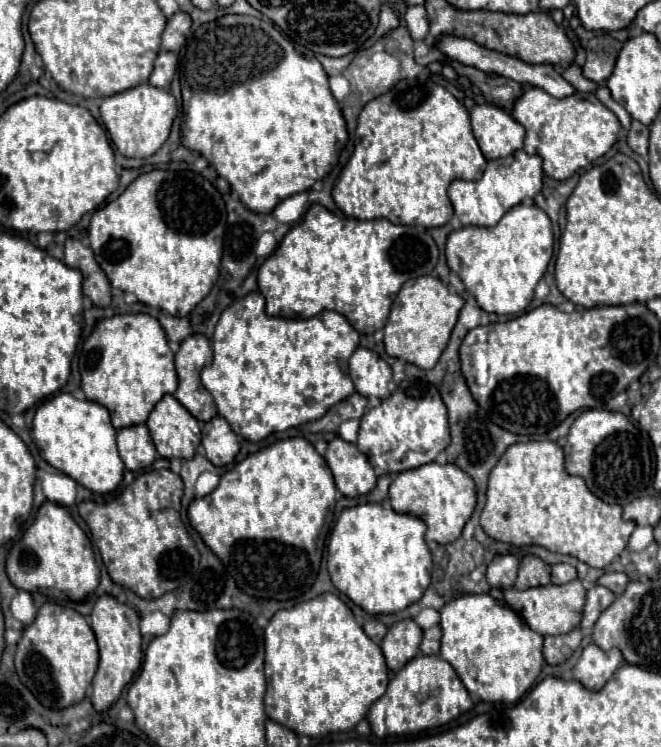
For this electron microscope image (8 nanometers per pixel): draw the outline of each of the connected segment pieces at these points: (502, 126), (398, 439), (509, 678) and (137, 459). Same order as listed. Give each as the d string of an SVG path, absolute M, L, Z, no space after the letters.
M478 104L470 112L472 130L486 160L504 158L524 146L524 128L502 108Z
M404 380L380 406L366 410L360 418L358 448L368 456L370 464L384 472L404 472L434 462L438 452L450 444L448 414L438 388L426 380Z
M460 594L446 602L440 610L440 628L440 658L450 662L460 680L464 682L466 690L480 696L484 702L518 702L542 670L542 636L534 632L512 608L498 602L490 594Z
M146 424L120 428L116 438L118 438L118 452L128 470L138 472L154 462L156 448L154 448L154 442L150 438Z

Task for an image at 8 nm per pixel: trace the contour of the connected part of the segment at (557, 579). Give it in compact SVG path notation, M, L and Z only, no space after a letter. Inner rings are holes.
M554 564L552 566L552 584L566 584L576 578L576 568L570 564Z

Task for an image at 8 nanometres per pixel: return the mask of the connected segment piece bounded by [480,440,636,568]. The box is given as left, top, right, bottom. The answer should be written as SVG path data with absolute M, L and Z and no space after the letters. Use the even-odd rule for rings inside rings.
M530 440L510 446L506 454L498 460L498 466L494 466L494 470L490 472L488 500L480 516L480 526L488 536L500 542L508 542L514 546L538 544L552 552L576 556L588 566L604 568L614 560L614 556L618 556L626 548L636 524L622 518L622 506L602 502L598 496L590 494L582 478L566 474L562 446L552 440Z

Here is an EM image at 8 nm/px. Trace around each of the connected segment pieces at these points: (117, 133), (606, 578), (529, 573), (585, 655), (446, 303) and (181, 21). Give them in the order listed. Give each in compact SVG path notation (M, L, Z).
M142 82L114 96L108 96L100 104L101 121L104 122L112 142L116 144L120 154L132 156L132 158L152 156L166 142L176 114L178 114L178 108L172 92L150 86L148 82Z
M608 572L608 574L602 574L596 582L610 588L614 594L622 594L626 584L628 584L628 576L620 574L620 572Z
M524 556L520 560L516 588L526 590L532 586L546 586L550 584L550 566L538 556Z
M588 644L578 658L574 668L574 678L580 680L588 690L600 690L612 674L620 668L624 656L618 648L610 648L608 652L598 648L596 644Z
M430 274L404 282L384 326L384 346L388 356L402 358L420 368L434 368L450 340L450 332L462 306L462 296L452 294L438 278Z
M182 10L176 12L176 14L168 20L168 24L166 24L166 28L164 28L162 48L164 48L164 50L178 52L178 50L182 48L186 36L188 36L188 32L190 32L190 24L192 24L190 14L186 14L186 12L182 12Z

